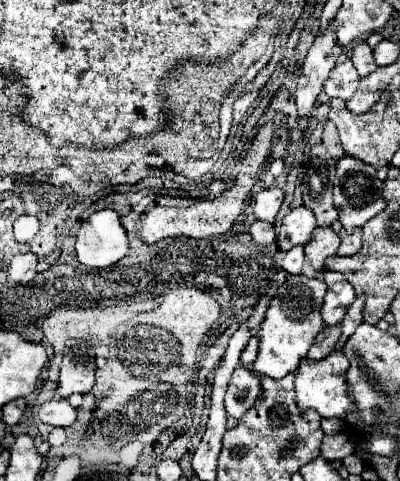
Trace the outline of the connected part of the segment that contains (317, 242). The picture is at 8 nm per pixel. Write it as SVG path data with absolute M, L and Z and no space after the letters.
M317 227L305 245L305 255L315 271L323 271L323 261L337 253L341 239L331 227Z

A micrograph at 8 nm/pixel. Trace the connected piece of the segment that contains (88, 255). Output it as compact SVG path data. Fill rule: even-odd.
M113 209L95 211L81 223L75 243L79 263L93 269L105 269L115 265L121 257L125 257L127 251L129 251L127 235L117 211ZM89 229L91 237L85 237L89 235Z

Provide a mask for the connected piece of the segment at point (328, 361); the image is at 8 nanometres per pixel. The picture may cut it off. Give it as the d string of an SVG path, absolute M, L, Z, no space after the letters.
M343 351L339 353L331 353L321 361L311 361L311 359L303 359L299 369L295 371L295 393L297 393L297 405L299 411L307 411L307 409L315 409L321 417L337 417L337 419L345 419L345 415L351 411L351 397L349 397L349 385L347 385L347 369L349 369L349 361L343 355Z

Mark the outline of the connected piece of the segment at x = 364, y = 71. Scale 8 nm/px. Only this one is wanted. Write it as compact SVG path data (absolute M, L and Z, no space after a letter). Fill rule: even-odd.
M355 41L351 45L351 55L349 57L351 57L351 61L353 61L353 65L355 65L355 69L361 77L365 77L365 75L369 75L377 69L375 59L373 59L373 51L365 41Z

